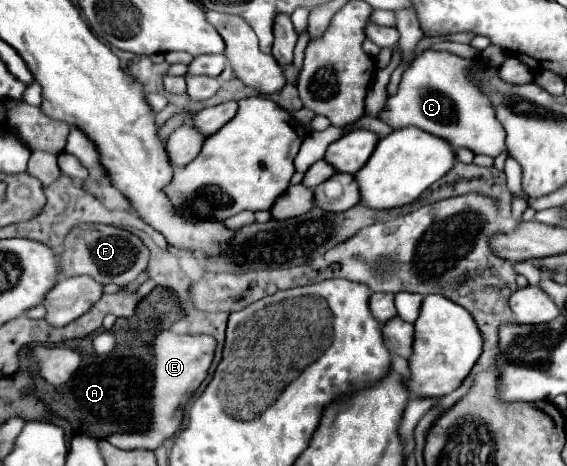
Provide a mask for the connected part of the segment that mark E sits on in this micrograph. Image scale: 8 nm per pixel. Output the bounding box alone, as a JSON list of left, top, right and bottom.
[108,330,216,450]

